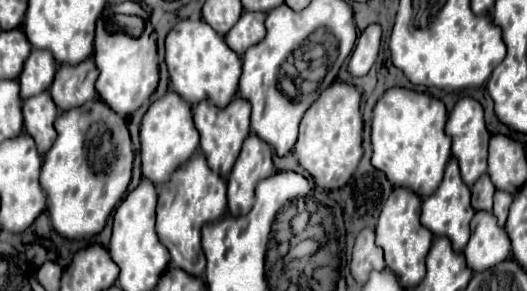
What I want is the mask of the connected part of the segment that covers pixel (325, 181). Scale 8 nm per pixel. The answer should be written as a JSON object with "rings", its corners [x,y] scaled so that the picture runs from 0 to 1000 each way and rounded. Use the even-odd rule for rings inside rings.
{"rings":[[[636,278],[583,375],[571,416],[560,526],[567,540],[571,574],[594,608],[598,643],[605,649],[632,656],[655,643],[689,540],[689,512],[685,512],[689,402],[685,402],[681,347],[685,347],[685,320],[670,292]]]}

